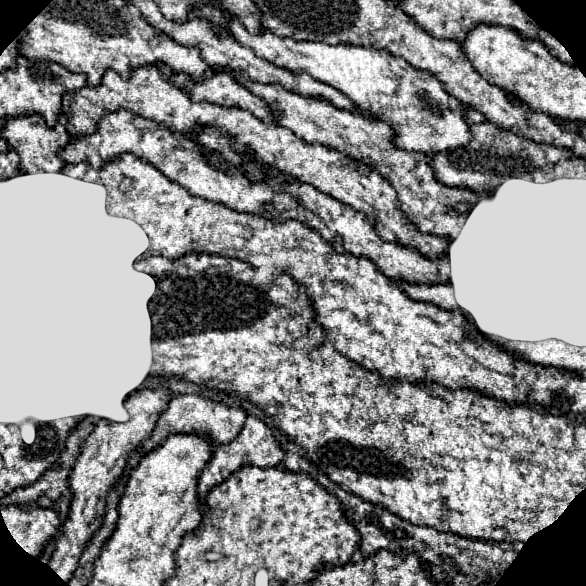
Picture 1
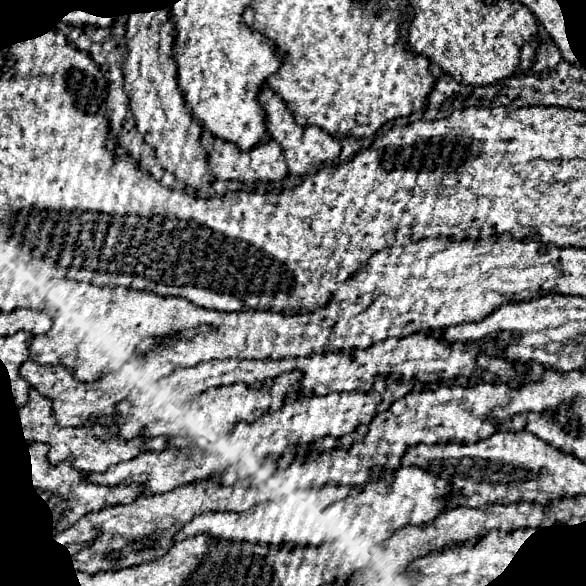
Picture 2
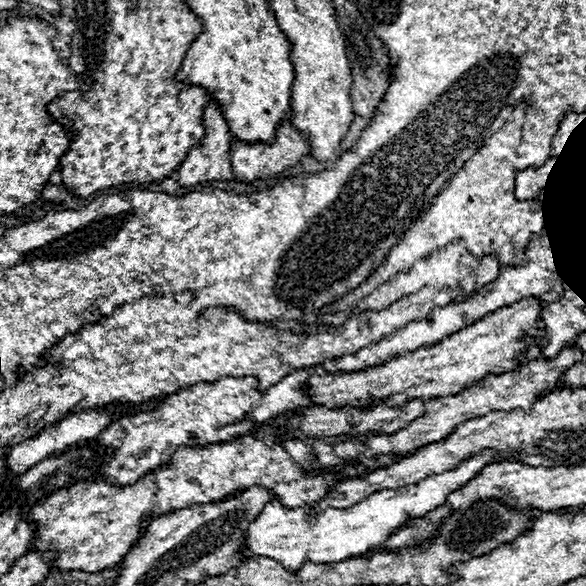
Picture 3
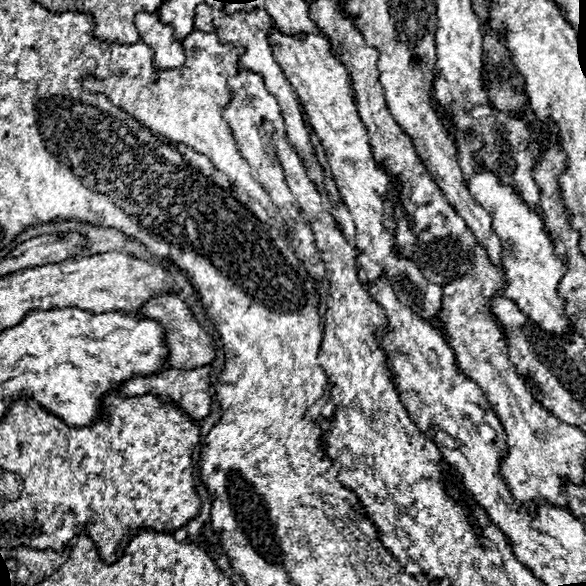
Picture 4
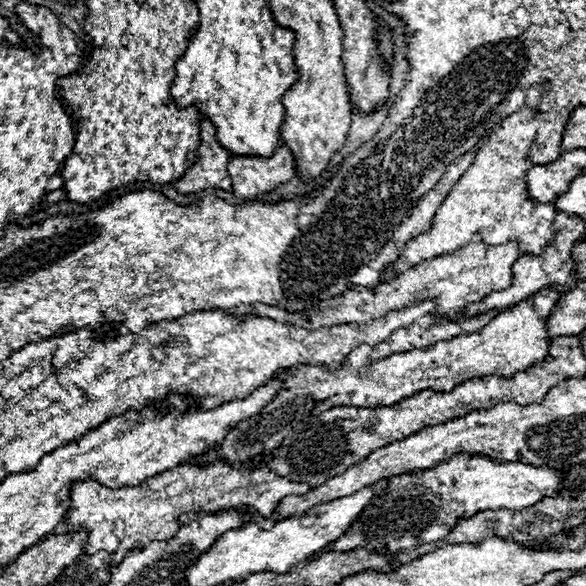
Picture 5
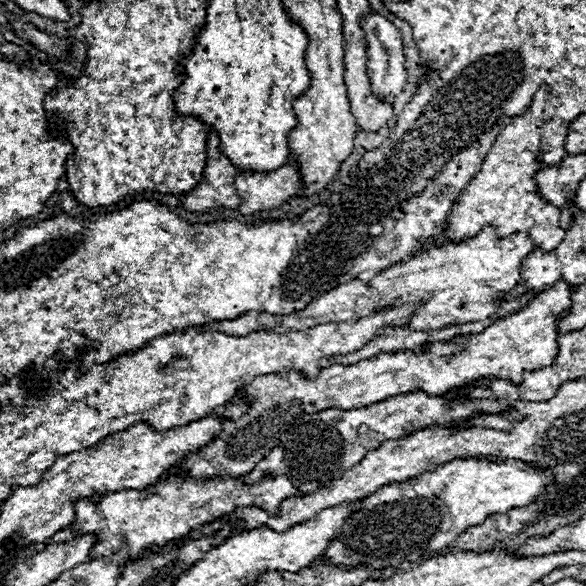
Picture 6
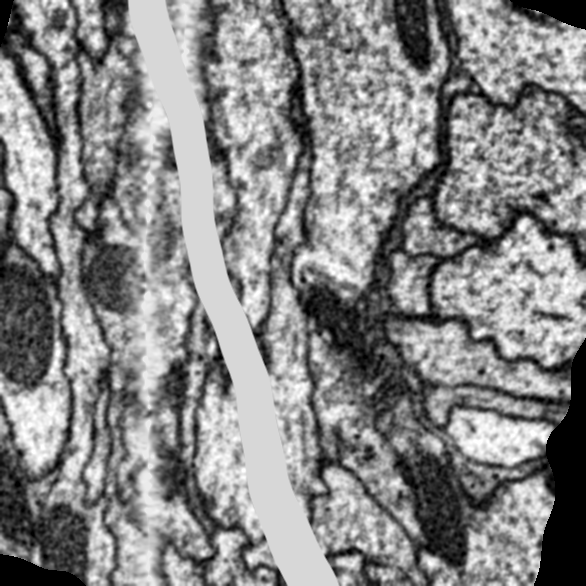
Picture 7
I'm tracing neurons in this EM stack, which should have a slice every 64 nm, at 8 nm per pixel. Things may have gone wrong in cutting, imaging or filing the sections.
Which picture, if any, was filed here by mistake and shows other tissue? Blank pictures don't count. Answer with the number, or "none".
none

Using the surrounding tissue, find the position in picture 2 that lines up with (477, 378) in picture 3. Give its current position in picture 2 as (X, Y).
(171, 442)

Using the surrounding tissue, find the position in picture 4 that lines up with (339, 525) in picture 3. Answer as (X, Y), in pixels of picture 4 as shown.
(506, 222)

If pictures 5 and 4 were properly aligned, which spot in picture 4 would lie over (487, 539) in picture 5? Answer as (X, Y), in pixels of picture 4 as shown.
(519, 65)

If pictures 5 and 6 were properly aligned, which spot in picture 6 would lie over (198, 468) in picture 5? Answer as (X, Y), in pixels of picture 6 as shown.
(205, 469)

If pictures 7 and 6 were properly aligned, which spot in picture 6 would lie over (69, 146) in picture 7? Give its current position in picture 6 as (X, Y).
(199, 537)

